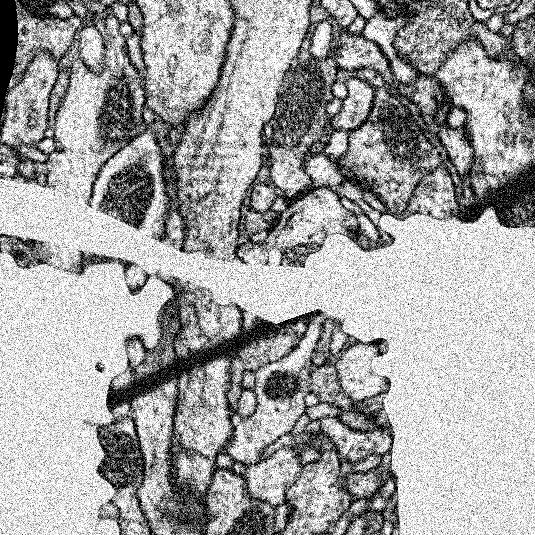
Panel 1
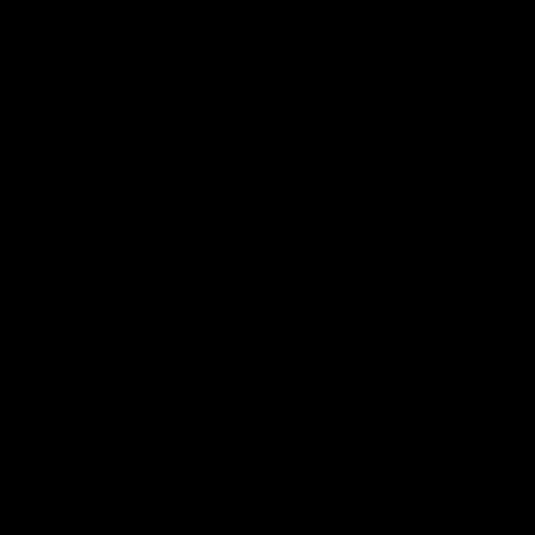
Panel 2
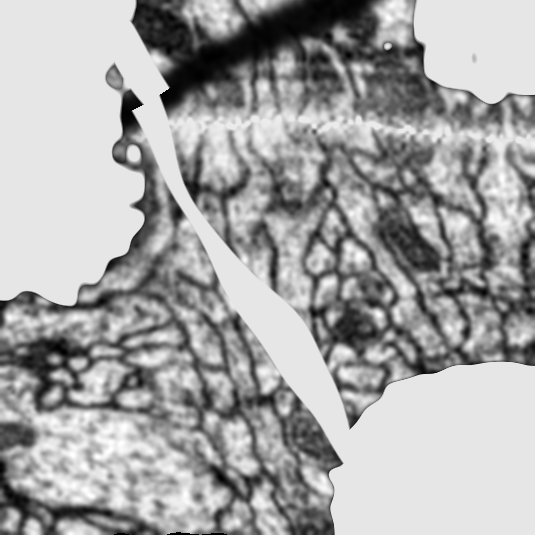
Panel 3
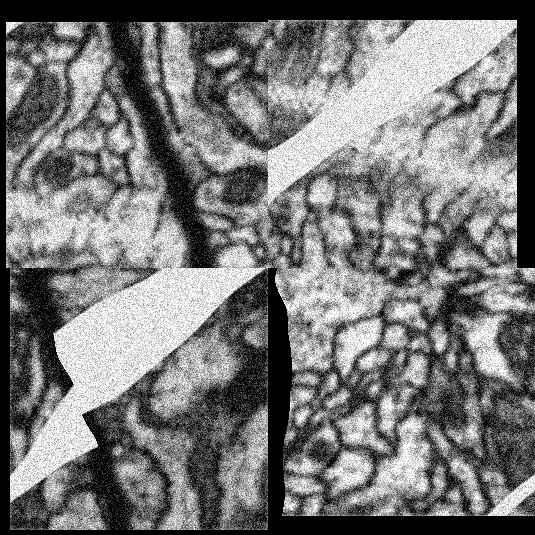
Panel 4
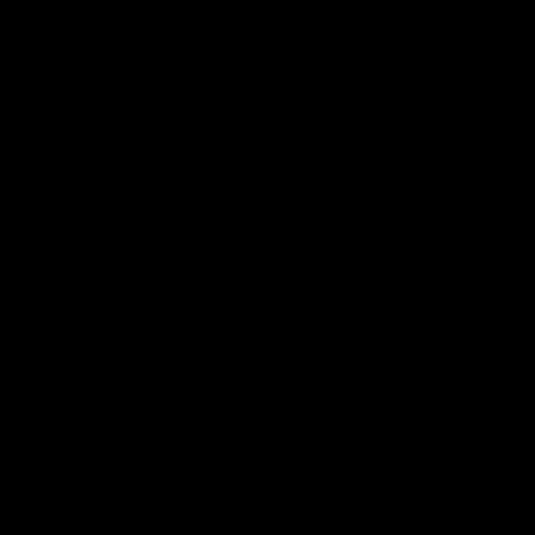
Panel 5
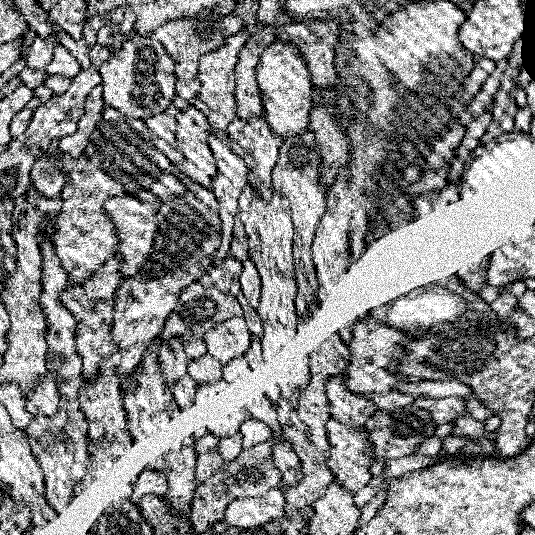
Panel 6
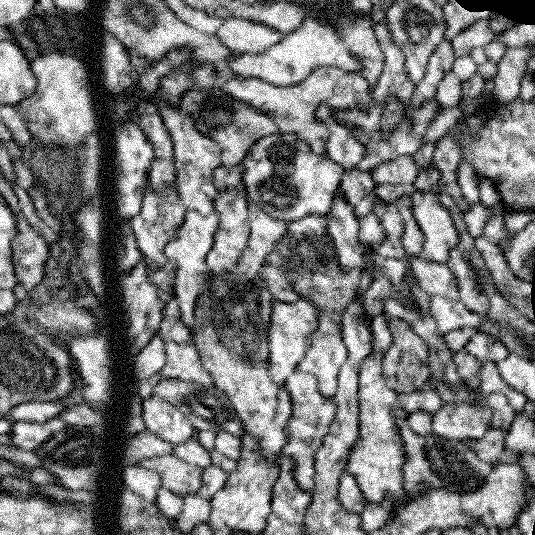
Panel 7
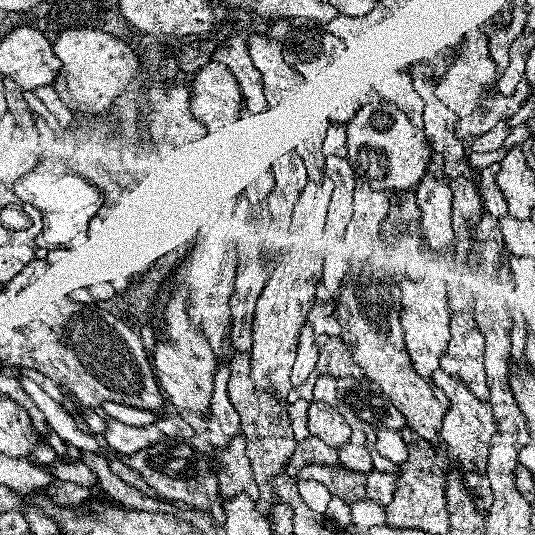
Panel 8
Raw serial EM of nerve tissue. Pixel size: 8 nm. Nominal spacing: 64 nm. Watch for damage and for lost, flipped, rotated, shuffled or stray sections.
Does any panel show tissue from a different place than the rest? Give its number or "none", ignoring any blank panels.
1

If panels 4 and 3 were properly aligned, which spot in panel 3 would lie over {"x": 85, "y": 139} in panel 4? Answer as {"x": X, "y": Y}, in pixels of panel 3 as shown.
{"x": 351, "y": 257}

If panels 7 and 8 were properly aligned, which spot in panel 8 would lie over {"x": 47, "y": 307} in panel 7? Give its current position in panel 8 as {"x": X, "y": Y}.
{"x": 140, "y": 315}

